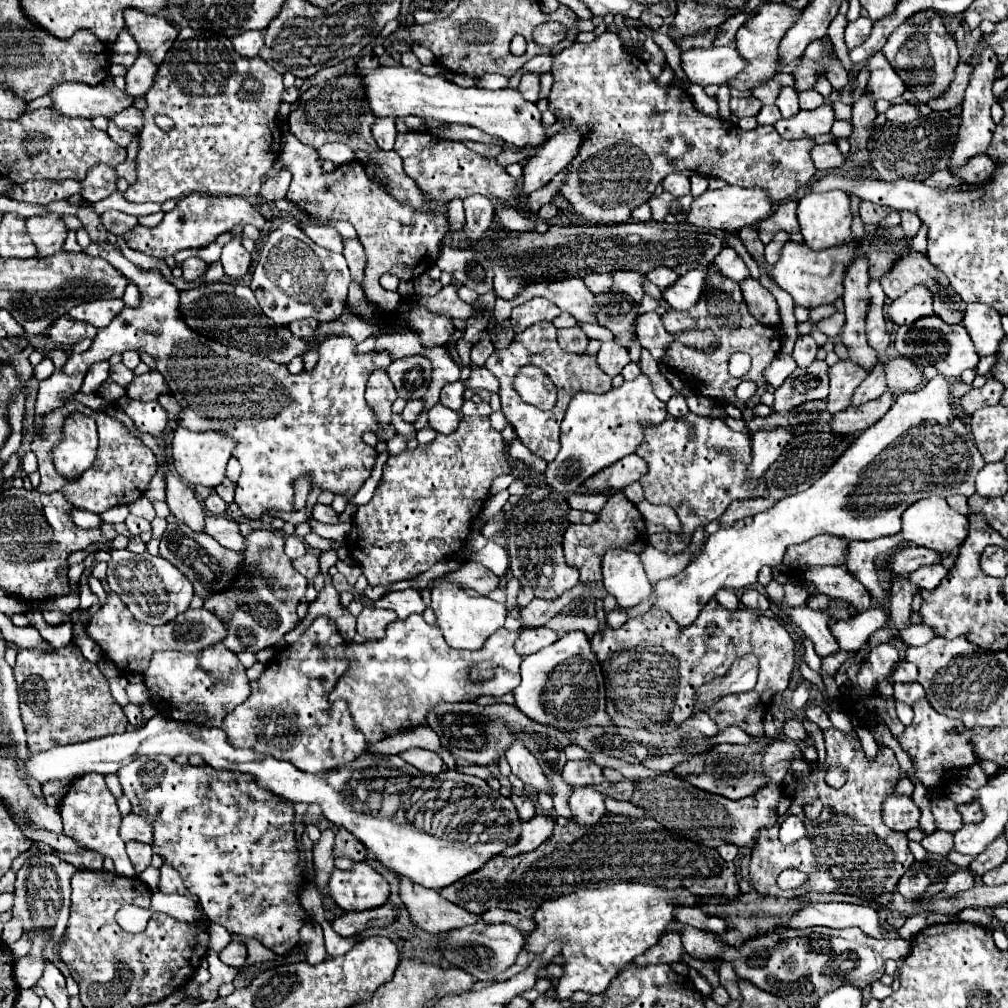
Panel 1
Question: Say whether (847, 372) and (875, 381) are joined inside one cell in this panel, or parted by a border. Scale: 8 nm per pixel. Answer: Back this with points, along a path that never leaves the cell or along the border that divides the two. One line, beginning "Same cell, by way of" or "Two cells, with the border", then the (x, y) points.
Two cells, with the border (851, 405), (851, 397), (854, 395), (856, 388), (858, 388), (858, 386), (860, 386), (860, 384), (866, 379), (866, 376), (869, 374), (869, 371)

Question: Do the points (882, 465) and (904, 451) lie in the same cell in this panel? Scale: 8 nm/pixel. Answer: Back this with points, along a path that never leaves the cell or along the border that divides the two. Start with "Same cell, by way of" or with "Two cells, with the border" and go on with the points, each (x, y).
Same cell, by way of (897, 460)

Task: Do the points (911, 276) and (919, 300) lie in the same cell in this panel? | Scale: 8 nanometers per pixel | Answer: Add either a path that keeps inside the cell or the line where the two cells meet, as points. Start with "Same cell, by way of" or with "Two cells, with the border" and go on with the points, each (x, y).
Two cells, with the border (888, 302), (897, 300), (916, 286), (925, 286), (932, 295), (933, 315)

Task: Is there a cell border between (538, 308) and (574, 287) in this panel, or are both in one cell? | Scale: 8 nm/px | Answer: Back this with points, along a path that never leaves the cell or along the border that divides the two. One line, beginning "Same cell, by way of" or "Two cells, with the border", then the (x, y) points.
Two cells, with the border (509, 320), (511, 318), (511, 311), (515, 307), (521, 306), (523, 303), (537, 297), (546, 298), (547, 301), (553, 302), (562, 312)

